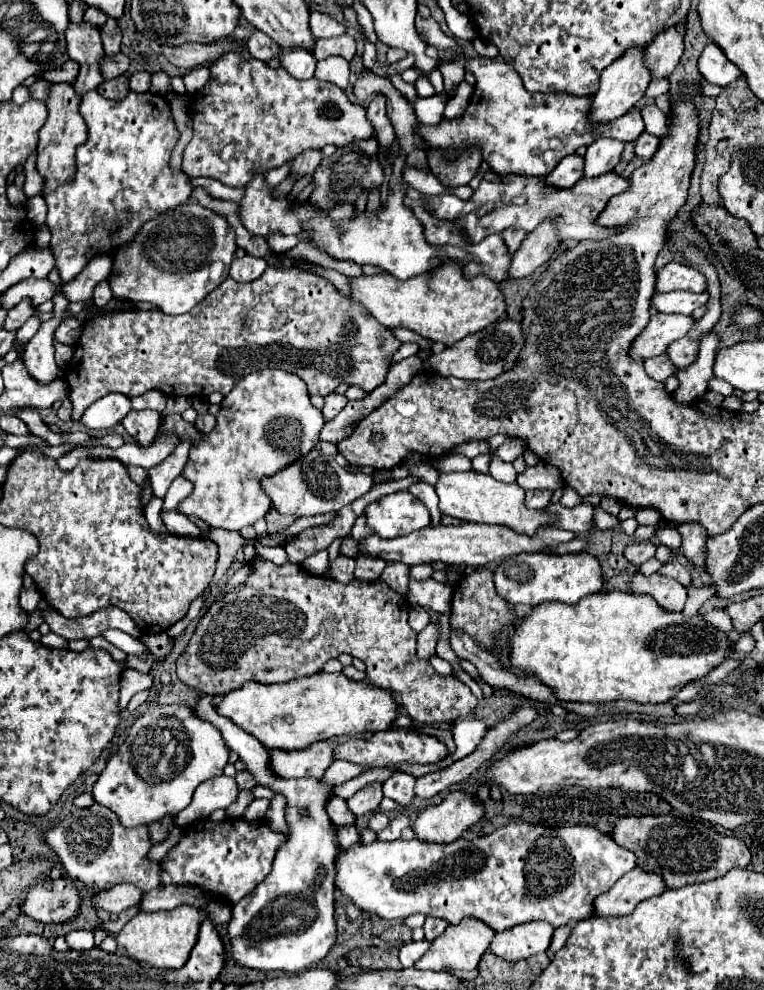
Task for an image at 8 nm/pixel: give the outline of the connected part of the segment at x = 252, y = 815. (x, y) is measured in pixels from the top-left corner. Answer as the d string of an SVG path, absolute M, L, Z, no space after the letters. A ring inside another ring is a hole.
M253 800L251 806L245 810L243 818L247 818L247 820L261 820L265 816L267 808L269 808L269 802L271 800Z

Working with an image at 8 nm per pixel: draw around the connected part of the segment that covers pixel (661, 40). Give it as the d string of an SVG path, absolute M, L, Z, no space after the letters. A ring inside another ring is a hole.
M669 28L667 32L661 32L645 50L645 62L653 74L653 78L665 78L669 76L675 66L679 64L679 58L683 54L683 32L681 28Z

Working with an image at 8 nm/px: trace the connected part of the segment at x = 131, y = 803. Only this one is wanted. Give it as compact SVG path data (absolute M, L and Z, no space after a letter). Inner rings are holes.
M183 704L155 706L129 728L127 740L109 758L91 794L95 802L113 810L123 826L141 826L163 816L179 814L191 804L195 788L223 774L229 748L221 732Z

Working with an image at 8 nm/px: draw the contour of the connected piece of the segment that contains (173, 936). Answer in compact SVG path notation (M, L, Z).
M183 904L173 910L159 910L151 914L139 912L117 934L117 944L121 950L127 952L129 958L141 964L173 970L173 968L181 968L187 962L189 952L197 942L199 928L201 928L201 912L191 904Z

